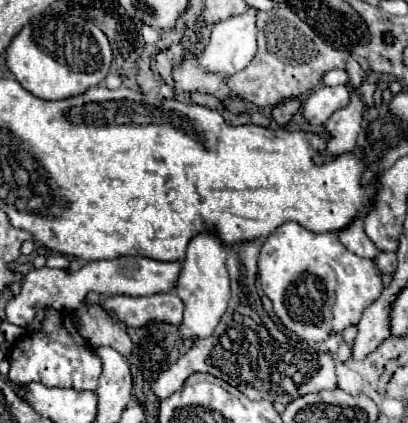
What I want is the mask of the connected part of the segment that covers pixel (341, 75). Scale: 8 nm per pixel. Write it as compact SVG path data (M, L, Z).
M331 70L323 76L323 84L327 84L327 86L343 84L343 86L349 87L349 74L345 70Z

